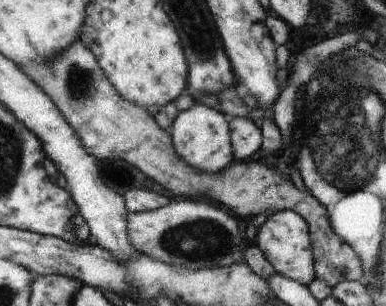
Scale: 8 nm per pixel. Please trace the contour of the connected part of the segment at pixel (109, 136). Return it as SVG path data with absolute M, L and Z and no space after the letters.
M81 39L75 40L75 44L55 54L53 58L31 62L22 70L61 110L87 154L97 160L124 160L175 197L193 198L199 193L206 194L228 211L233 211L237 218L293 210L309 226L315 278L325 281L331 287L343 281L362 281L361 258L358 258L352 246L335 234L326 208L311 193L296 188L291 180L282 176L282 172L269 168L259 160L235 160L217 174L195 170L193 166L183 162L175 152L171 134L156 123L147 109L125 100L115 90L115 86L97 64L93 52L81 44Z

